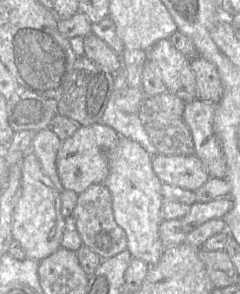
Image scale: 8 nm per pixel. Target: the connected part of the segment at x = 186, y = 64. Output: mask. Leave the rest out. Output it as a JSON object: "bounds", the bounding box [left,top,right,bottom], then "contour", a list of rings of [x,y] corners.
{"bounds":[146,39,198,103],"contour":[[[161,39],[149,48],[146,59],[154,63],[167,91],[185,103],[198,99],[191,60],[179,52],[169,39]]]}

